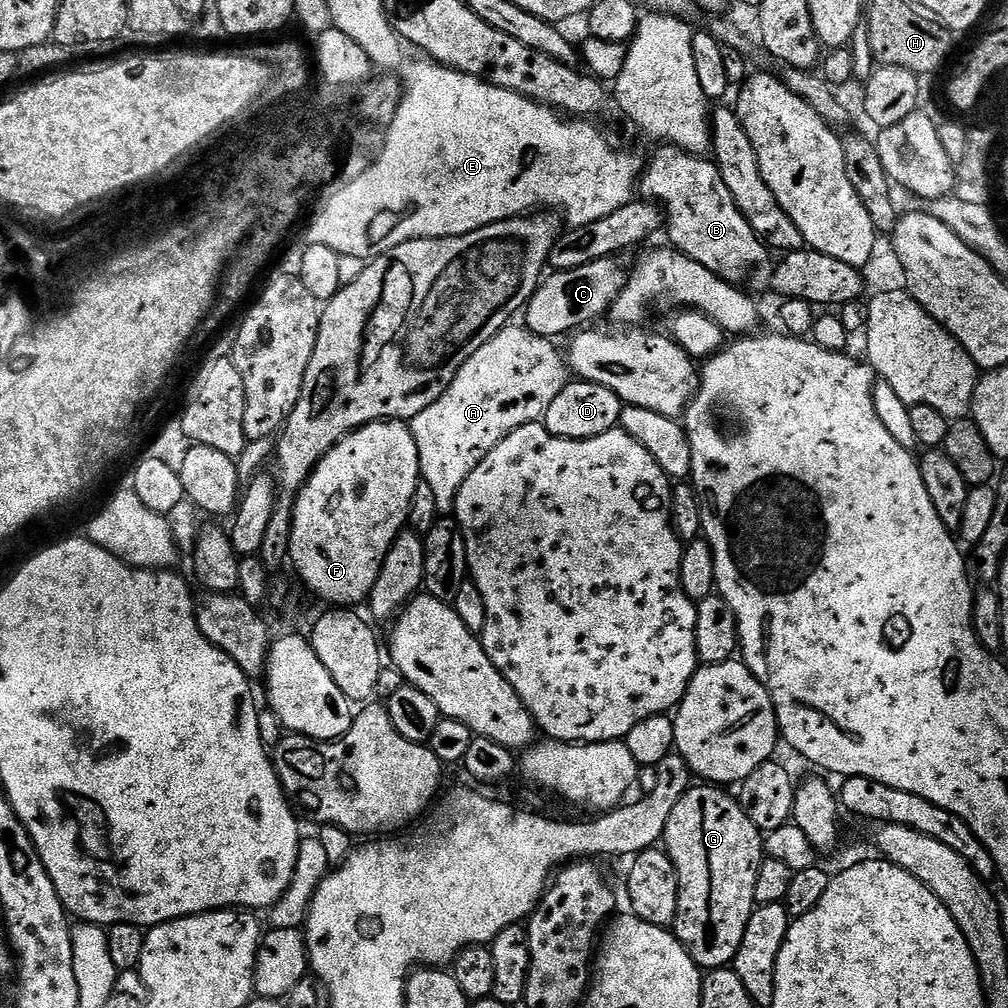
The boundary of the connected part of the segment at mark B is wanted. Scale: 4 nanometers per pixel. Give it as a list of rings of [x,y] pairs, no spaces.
[[[675,146],[657,148],[660,149],[656,152],[656,164],[650,165],[649,168],[647,165],[646,171],[639,177],[638,192],[643,199],[654,200],[663,207],[669,240],[667,243],[686,258],[706,266],[706,270],[729,282],[740,282],[747,272],[762,267],[768,260],[770,249],[763,240],[758,238],[758,234],[754,234],[742,210],[738,210],[726,182],[722,182],[722,174],[715,163],[703,155],[683,152],[681,148]]]

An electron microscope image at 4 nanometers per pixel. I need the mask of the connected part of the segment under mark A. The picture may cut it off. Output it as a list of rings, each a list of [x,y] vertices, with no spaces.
[[[505,326],[490,342],[474,350],[447,390],[410,422],[418,446],[420,479],[434,493],[437,513],[451,513],[456,506],[456,491],[466,482],[470,470],[506,434],[537,423],[570,382],[569,365],[549,337],[535,336],[524,326],[512,327]]]

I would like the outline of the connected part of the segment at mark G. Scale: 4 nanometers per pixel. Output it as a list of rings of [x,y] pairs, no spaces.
[[[699,786],[689,788],[687,794],[678,802],[678,806],[674,806],[674,810],[670,813],[670,820],[666,822],[662,847],[674,862],[674,870],[678,874],[678,910],[674,921],[674,935],[679,940],[680,945],[692,955],[692,961],[700,965],[701,969],[711,970],[729,967],[736,959],[738,950],[742,946],[742,934],[746,934],[746,922],[750,922],[752,909],[757,907],[754,898],[754,882],[758,882],[758,870],[760,869],[760,863],[766,859],[766,853],[764,850],[764,836],[760,828],[754,826],[754,822],[750,822],[750,818],[742,810],[739,799],[735,795],[727,796],[724,793],[727,791],[720,786],[700,787],[704,788],[699,788]]]

